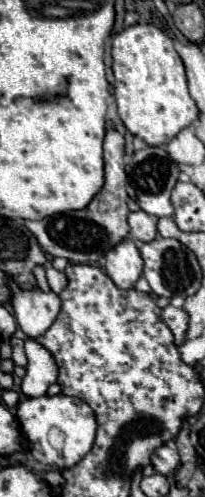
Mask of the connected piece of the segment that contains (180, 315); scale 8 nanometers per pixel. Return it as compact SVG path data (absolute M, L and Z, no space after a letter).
M165 307L161 313L161 319L167 323L167 327L175 335L175 345L181 345L185 341L185 333L189 329L189 315L185 309L177 307Z

